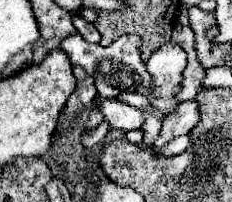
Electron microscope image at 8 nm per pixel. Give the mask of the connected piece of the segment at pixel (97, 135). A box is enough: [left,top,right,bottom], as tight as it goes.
[82,120,112,148]

